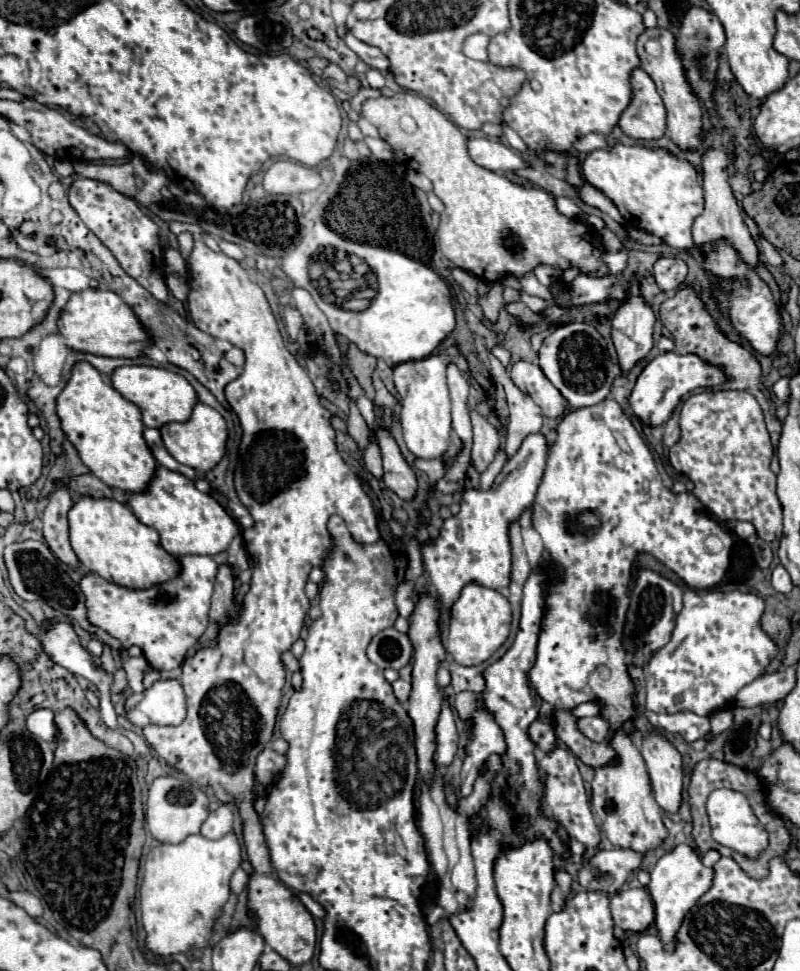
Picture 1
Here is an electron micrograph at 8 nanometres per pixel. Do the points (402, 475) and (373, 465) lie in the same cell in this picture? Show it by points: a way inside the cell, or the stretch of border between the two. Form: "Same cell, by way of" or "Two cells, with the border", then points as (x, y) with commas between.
Two cells, with the border (371, 438), (375, 439), (375, 442), (378, 444), (380, 450), (380, 455), (382, 456), (383, 479)

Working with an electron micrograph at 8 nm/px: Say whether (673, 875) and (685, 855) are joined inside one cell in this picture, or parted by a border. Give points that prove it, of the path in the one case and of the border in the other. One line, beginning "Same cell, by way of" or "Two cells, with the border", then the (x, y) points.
Same cell, by way of (683, 866)

